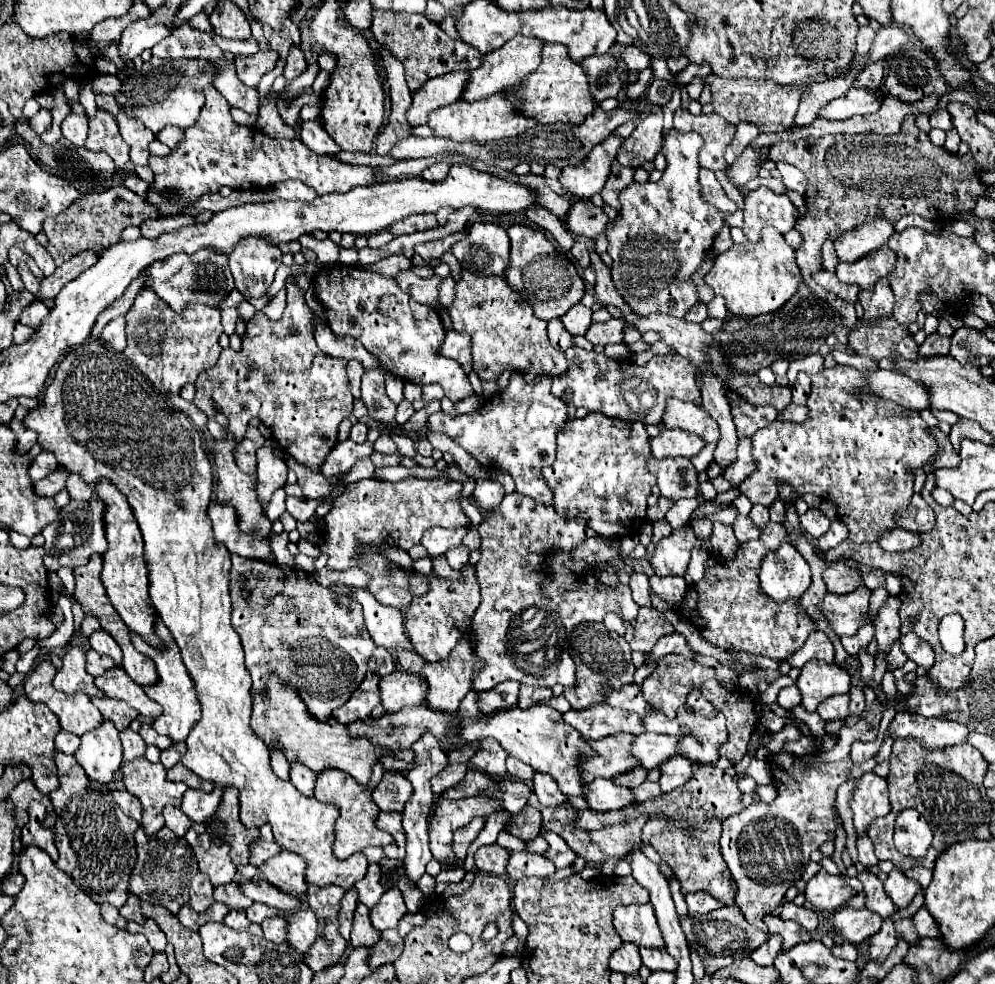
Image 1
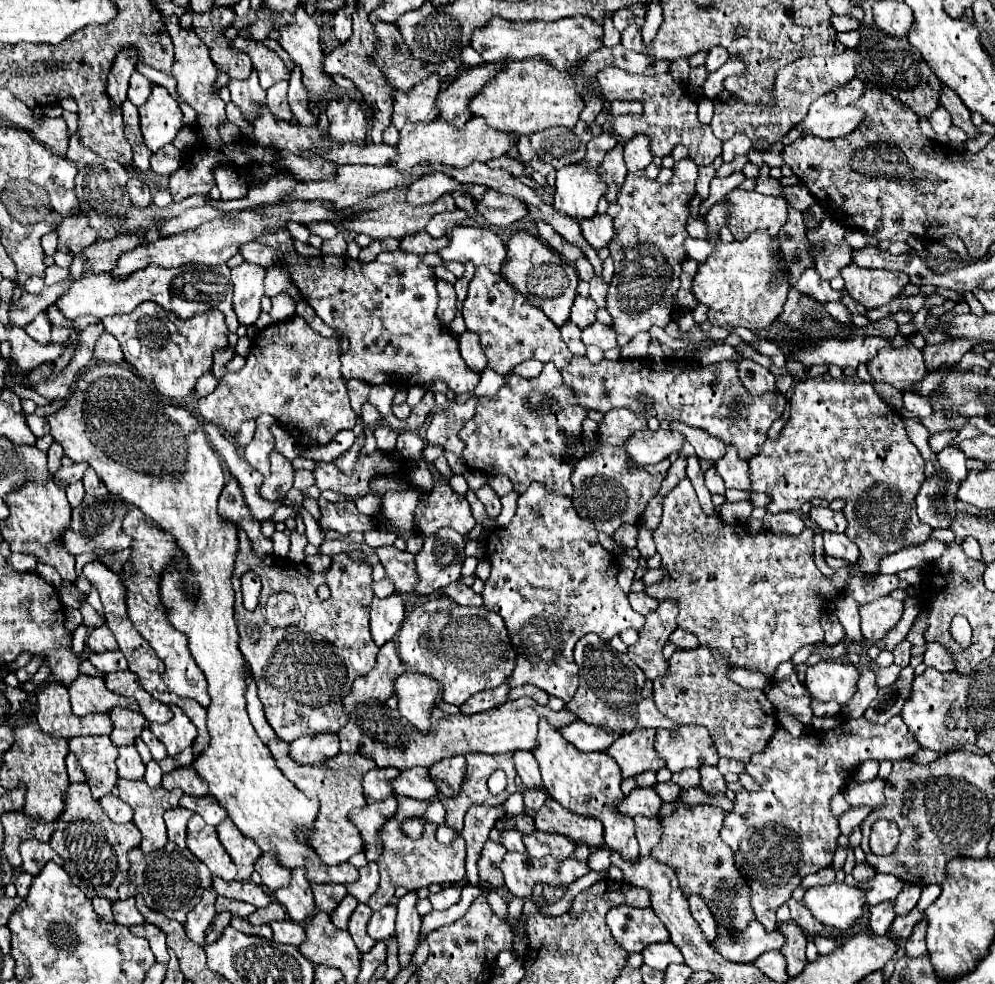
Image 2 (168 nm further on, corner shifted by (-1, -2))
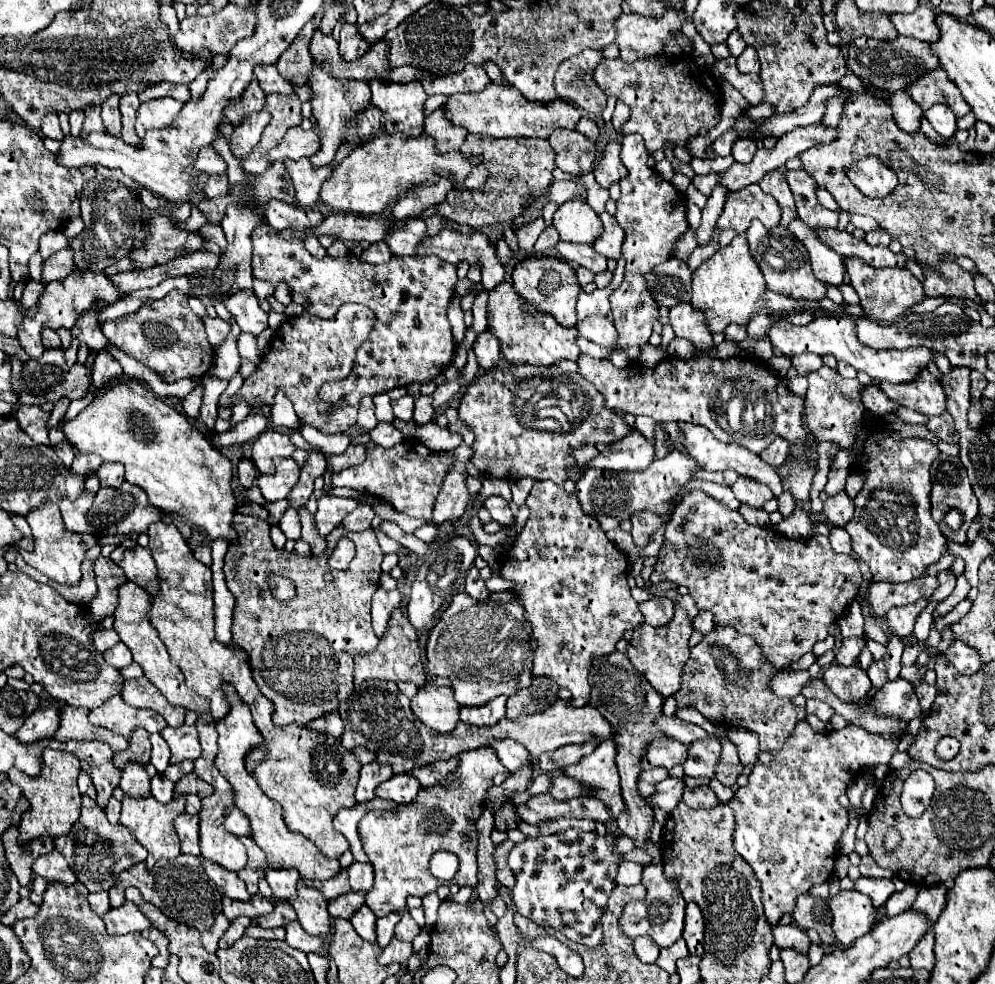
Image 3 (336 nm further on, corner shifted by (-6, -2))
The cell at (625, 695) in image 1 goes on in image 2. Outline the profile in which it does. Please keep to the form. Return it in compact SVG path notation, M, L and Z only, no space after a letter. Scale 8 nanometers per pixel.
M643 699L637 705L637 713L639 713L637 727L651 727L651 729L677 729L677 727L681 727L679 723L671 721L663 713L659 713L651 699Z

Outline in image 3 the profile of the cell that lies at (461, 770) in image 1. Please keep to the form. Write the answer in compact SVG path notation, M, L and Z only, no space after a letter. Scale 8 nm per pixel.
M408 773L408 775L394 775L390 781L384 781L376 789L376 797L390 799L396 803L410 803L418 795L418 791L420 791L420 781L416 781L416 777Z

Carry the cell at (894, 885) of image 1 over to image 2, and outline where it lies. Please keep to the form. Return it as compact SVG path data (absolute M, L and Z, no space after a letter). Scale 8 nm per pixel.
M877 873L867 883L857 883L859 889L867 893L867 903L877 905L887 899L895 899L899 895L899 889L903 889L903 881L899 881L895 875Z

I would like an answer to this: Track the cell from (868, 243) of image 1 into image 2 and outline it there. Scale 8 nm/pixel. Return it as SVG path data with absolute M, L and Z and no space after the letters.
M845 239L839 245L831 245L831 243L813 245L813 243L809 243L807 253L813 259L815 271L827 281L837 277L843 267L853 263L851 261L851 247L849 247L849 243Z

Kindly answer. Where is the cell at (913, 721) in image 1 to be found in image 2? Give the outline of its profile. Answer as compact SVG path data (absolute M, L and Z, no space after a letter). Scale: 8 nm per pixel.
M895 715L885 725L875 725L865 717L845 719L831 731L803 731L801 737L791 737L789 731L779 727L771 745L751 757L745 771L759 783L759 791L749 793L741 789L737 793L735 807L725 817L721 837L735 853L737 869L751 887L755 919L767 931L777 929L775 911L791 899L801 879L831 865L837 851L839 825L829 803L833 795L847 787L852 770L868 759L907 759L917 749L921 745L915 741L915 735Z

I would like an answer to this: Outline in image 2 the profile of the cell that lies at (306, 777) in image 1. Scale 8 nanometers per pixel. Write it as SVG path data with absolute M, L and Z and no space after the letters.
M319 733L315 737L299 737L291 743L291 757L299 763L315 765L339 753L339 739L335 733Z

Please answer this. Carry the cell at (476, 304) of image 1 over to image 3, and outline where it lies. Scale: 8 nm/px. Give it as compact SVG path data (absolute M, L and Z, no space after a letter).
M502 281L500 285L488 291L488 305L486 305L488 331L494 333L496 339L500 341L502 359L512 367L524 365L524 363L548 367L560 359L576 361L580 355L574 343L574 337L578 335L576 327L570 327L570 329L560 327L552 315L538 309L526 309L526 305L528 303L516 293L512 283Z

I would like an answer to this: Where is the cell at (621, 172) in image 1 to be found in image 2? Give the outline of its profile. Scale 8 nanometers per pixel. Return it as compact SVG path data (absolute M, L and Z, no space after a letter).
M617 143L609 153L607 157L603 159L603 163L599 165L599 175L601 179L605 181L607 185L607 191L605 191L605 199L609 203L613 203L617 199L617 187L623 185L625 181L625 175L627 175L627 167L625 167L625 161L623 161L623 145Z

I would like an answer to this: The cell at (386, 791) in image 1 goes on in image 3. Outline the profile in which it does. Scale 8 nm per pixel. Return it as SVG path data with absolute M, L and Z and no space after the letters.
M378 761L368 763L360 769L360 781L356 785L356 801L364 803L376 797L376 787L392 777L392 767L390 765L380 765Z

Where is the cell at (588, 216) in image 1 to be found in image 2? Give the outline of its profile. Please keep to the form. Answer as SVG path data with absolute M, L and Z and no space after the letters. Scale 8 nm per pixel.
M607 213L595 215L595 217L591 217L591 221L581 221L581 231L583 231L587 243L597 251L607 247L611 243L611 239L615 237L613 219Z

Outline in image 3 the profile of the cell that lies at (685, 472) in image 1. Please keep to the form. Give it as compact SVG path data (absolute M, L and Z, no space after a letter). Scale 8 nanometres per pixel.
M692 489L680 499L668 519L664 543L650 581L674 581L686 587L698 609L706 609L714 615L716 627L734 627L738 633L754 637L764 653L764 661L776 669L786 669L792 661L812 651L816 641L828 637L828 625L838 621L846 605L854 601L862 585L862 573L852 557L832 553L828 537L824 535L814 535L804 541L786 539L774 529L746 523L738 511L730 511L704 491Z

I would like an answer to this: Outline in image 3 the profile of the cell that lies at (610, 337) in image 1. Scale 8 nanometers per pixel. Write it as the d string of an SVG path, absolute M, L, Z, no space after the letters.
M588 317L586 321L580 321L576 327L582 337L586 337L588 341L592 341L600 347L616 345L618 331L616 331L614 323L608 321L606 317Z

